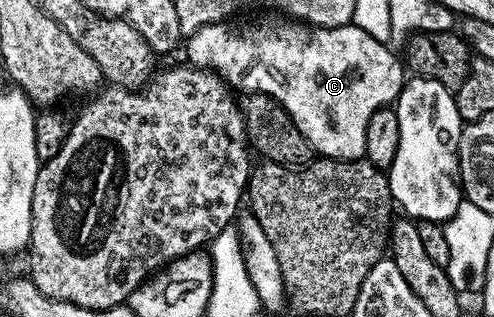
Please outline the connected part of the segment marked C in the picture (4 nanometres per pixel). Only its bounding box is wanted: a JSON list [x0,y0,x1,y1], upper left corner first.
[184,18,406,160]

